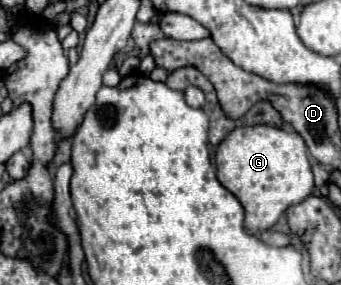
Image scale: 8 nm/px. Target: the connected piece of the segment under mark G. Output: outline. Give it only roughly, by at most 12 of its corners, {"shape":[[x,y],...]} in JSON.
{"shape":[[240,126],[216,176],[270,230],[314,190],[300,134]]}

